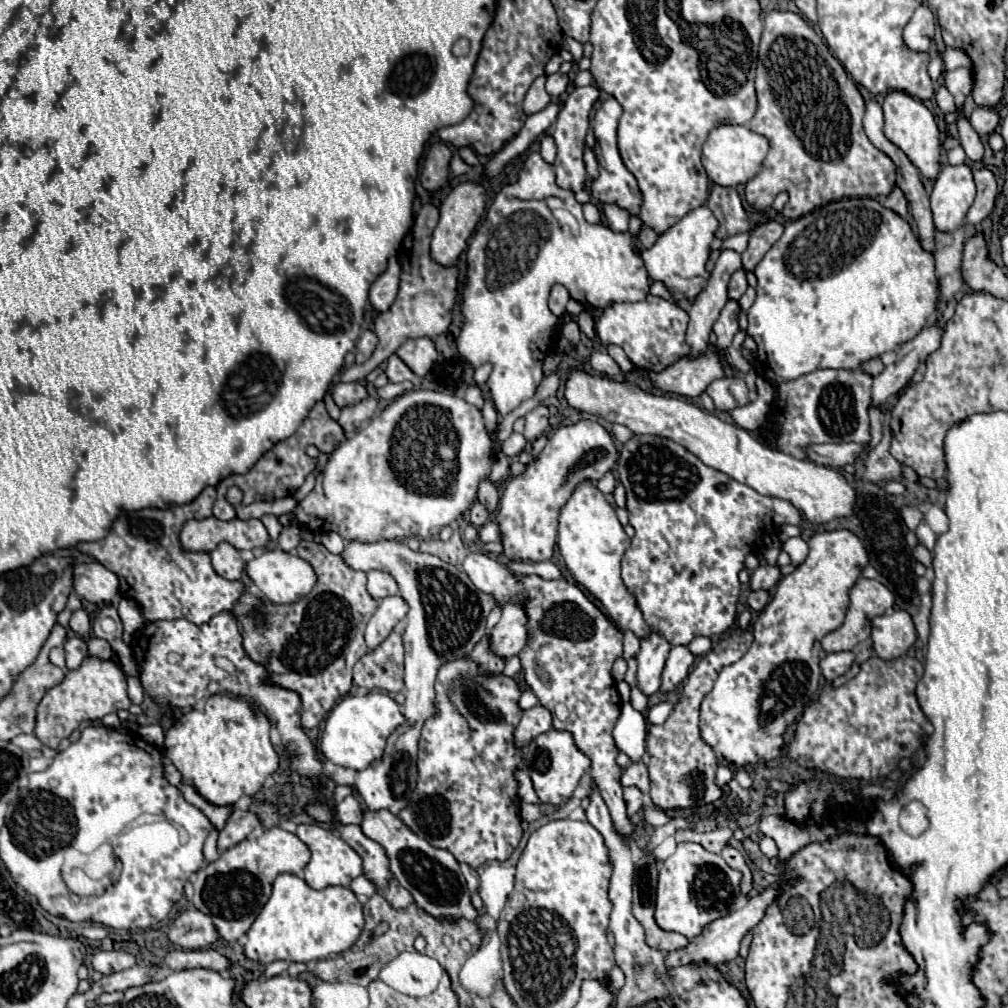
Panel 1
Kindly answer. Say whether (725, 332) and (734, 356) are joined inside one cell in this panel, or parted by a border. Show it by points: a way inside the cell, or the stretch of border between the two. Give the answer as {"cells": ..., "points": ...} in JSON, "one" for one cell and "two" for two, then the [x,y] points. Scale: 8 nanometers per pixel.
{"cells":"two","points":[[723,358],[726,356],[727,348],[730,348],[732,346],[734,336],[743,327]]}

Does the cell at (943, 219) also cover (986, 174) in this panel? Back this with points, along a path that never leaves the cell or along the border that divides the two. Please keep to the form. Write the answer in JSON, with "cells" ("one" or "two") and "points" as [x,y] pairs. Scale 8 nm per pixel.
{"cells":"two","points":[[965,224],[966,215],[968,214],[970,207],[973,205],[977,193],[975,181],[973,180],[973,171]]}

